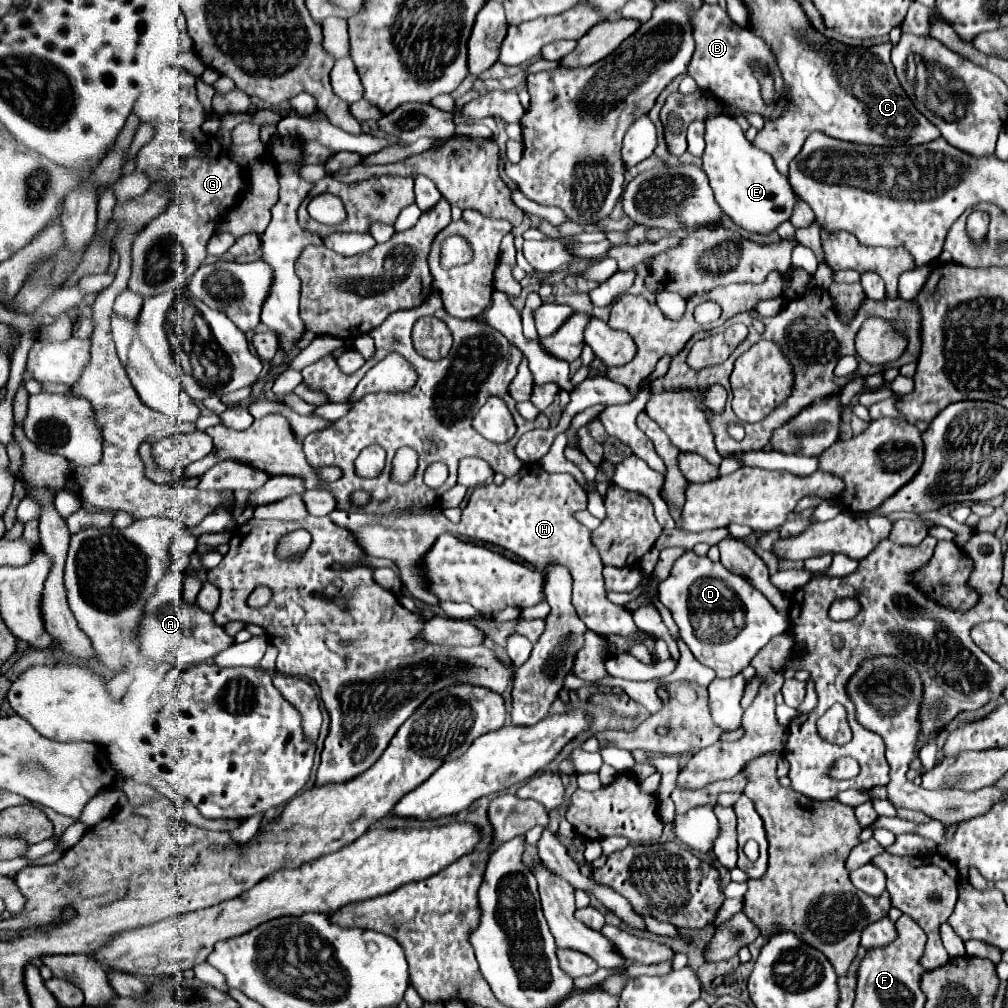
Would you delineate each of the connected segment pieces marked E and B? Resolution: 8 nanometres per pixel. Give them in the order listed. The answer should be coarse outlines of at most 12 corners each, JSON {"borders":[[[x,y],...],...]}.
{"borders":[[[736,119],[706,123],[704,171],[720,209],[754,235],[796,193]],[[718,5],[692,17],[696,51],[688,75],[720,101],[778,117],[766,107],[750,61],[768,63],[768,45],[736,27]]]}

